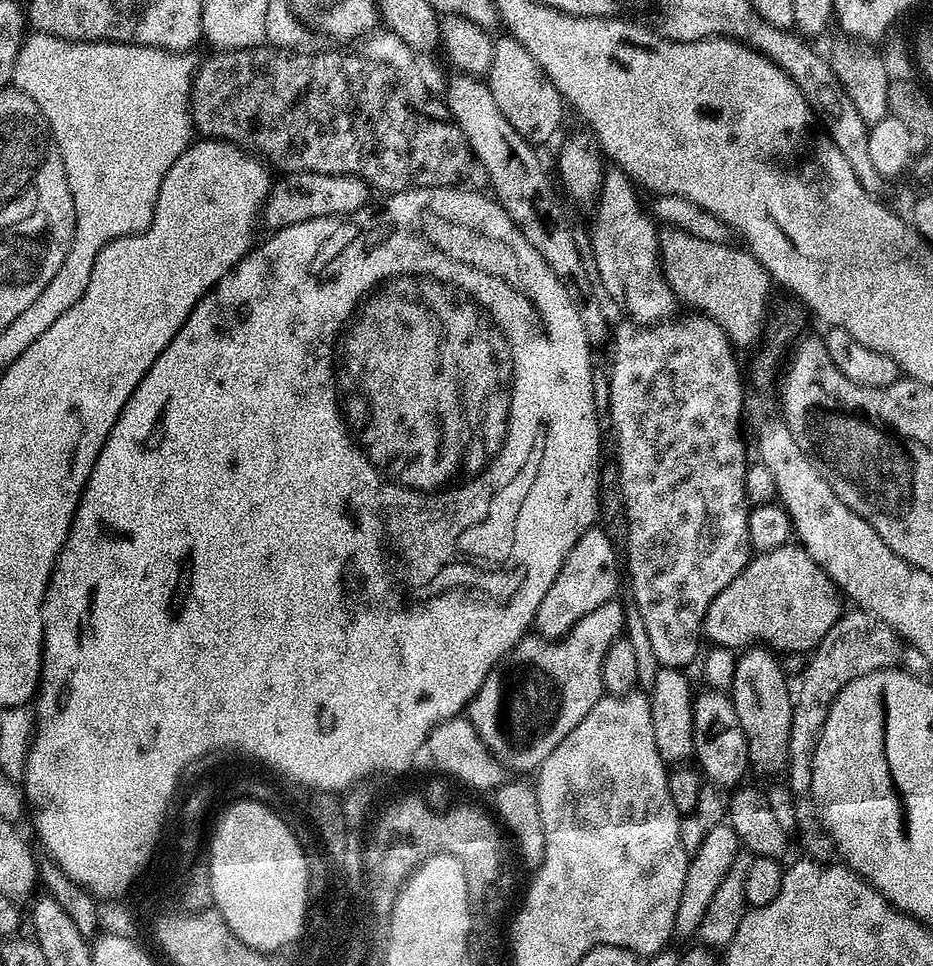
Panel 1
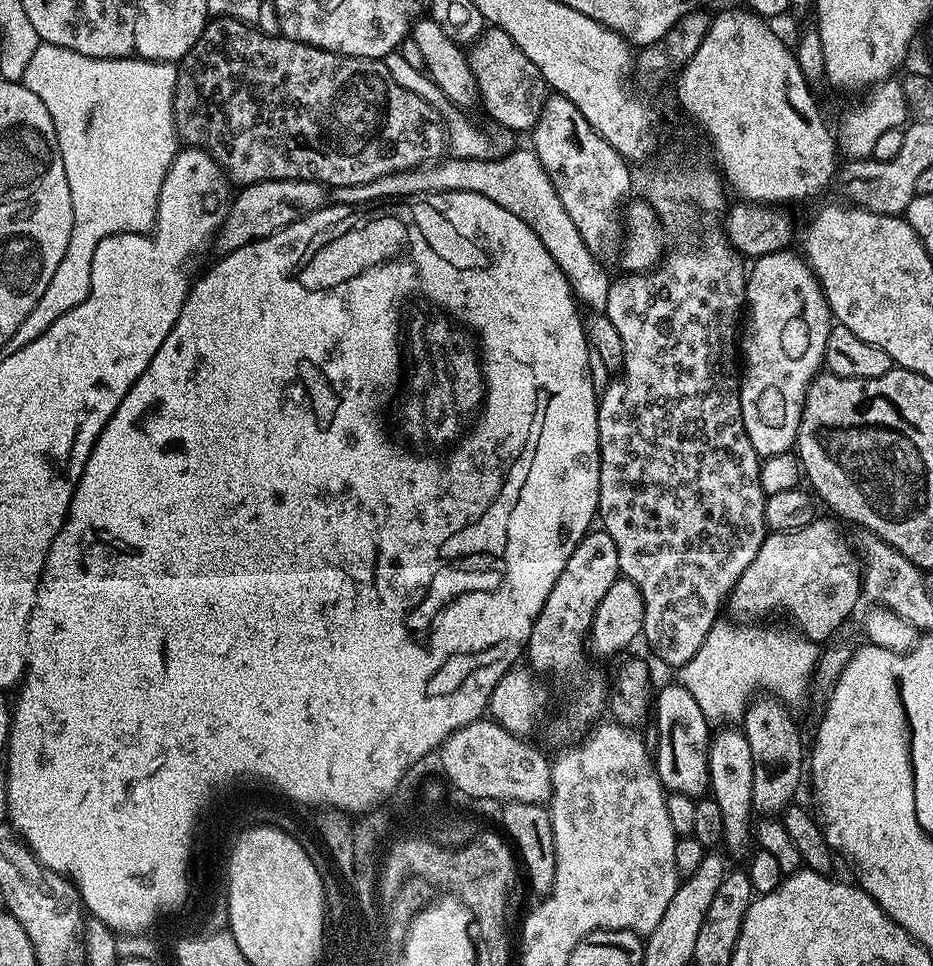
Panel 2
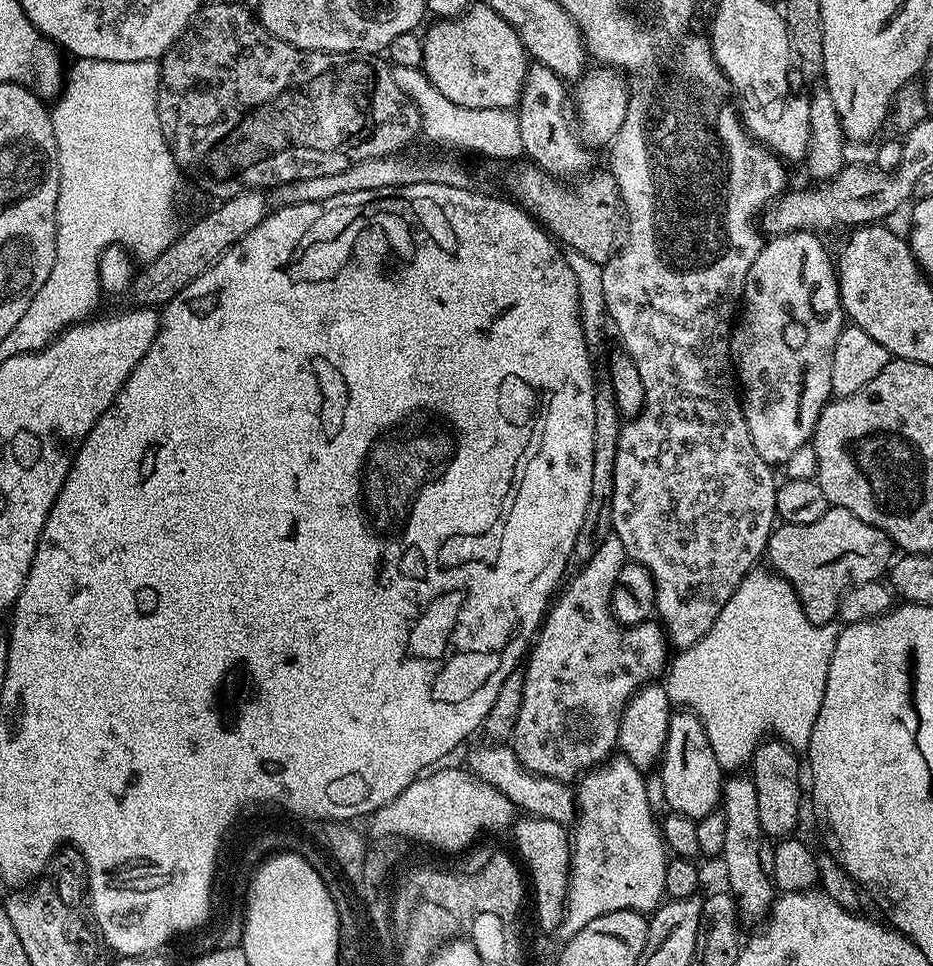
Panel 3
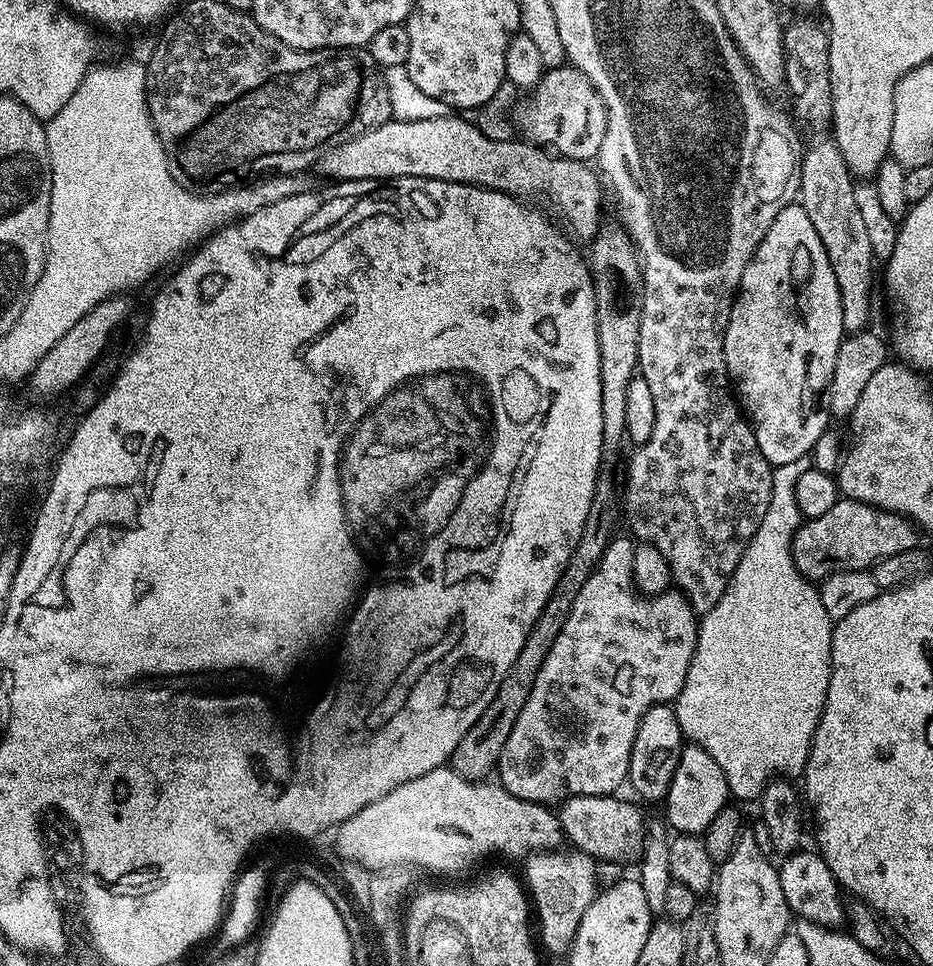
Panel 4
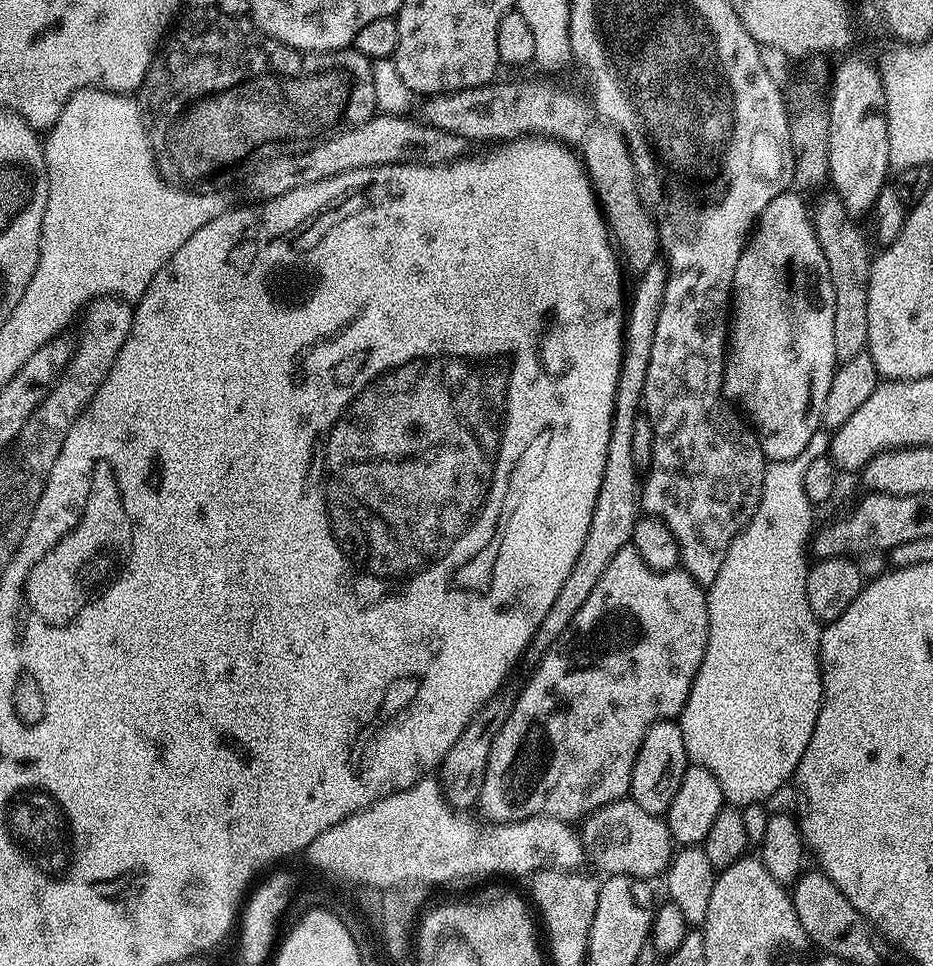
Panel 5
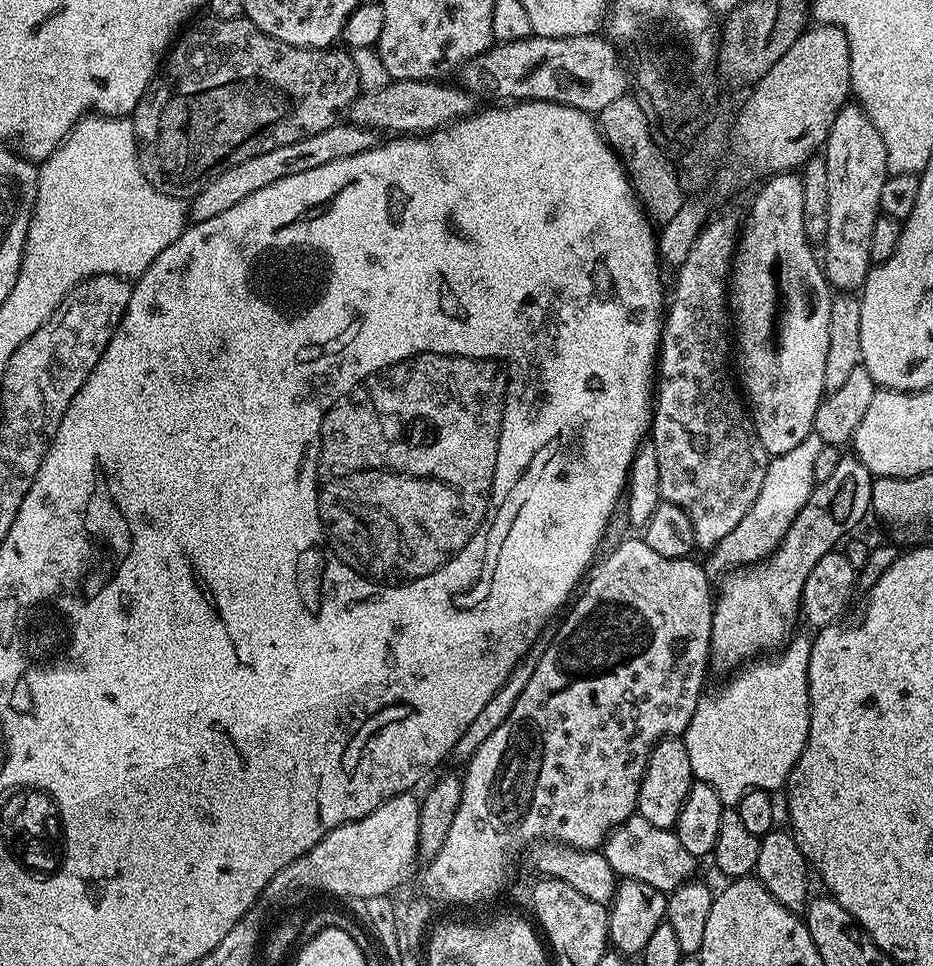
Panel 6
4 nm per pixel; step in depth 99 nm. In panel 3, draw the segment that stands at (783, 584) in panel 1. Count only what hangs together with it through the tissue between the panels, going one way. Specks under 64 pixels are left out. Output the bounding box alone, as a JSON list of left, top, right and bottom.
[766,507,893,624]

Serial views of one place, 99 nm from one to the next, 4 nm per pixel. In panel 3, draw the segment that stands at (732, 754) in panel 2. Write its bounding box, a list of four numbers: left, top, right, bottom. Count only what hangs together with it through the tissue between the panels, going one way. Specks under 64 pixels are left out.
[722,774,774,921]

